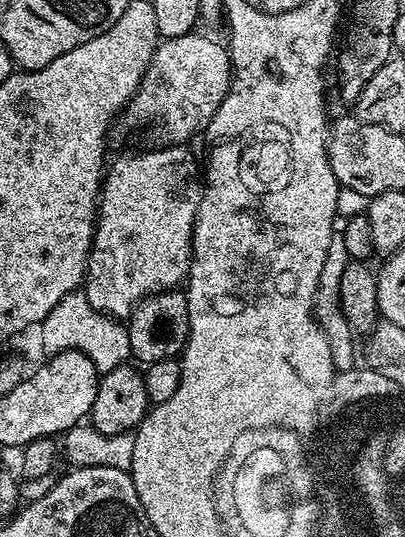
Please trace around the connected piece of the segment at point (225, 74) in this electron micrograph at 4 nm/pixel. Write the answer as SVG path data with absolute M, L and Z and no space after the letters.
M192 33L163 39L159 47L153 53L153 61L149 61L149 69L145 69L145 77L137 89L137 93L131 98L121 115L121 123L129 130L135 131L138 127L147 127L150 123L156 123L163 134L162 142L167 145L183 145L195 134L202 132L211 123L213 113L221 105L221 101L227 96L227 90L231 84L231 57L222 42L210 39L207 35Z

